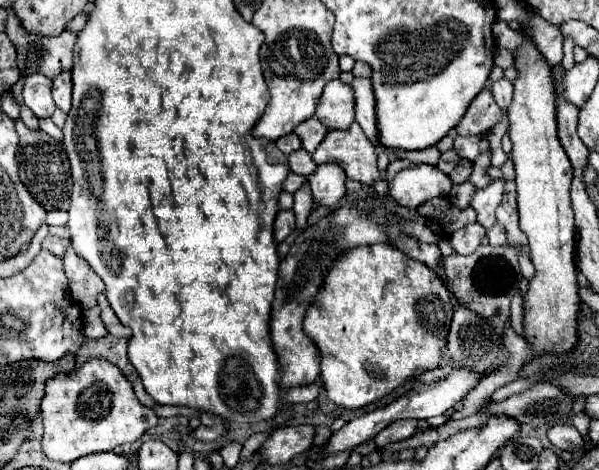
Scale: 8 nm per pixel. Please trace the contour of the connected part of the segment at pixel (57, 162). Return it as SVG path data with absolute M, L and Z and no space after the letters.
M17 120L19 146L17 146L17 162L19 162L19 178L29 190L29 194L47 210L67 210L71 196L71 170L65 148L61 142L53 140L41 130L29 130L21 120Z

